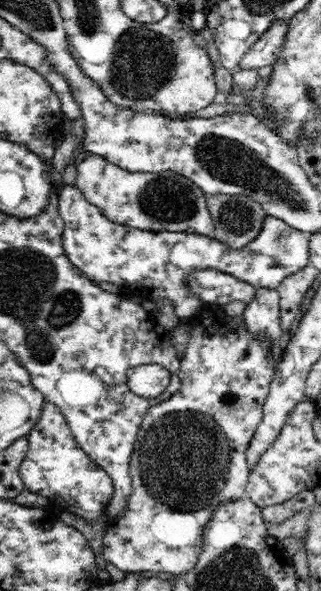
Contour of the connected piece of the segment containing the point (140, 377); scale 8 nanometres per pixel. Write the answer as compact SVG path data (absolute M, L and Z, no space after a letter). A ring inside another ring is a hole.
M141 365L127 370L127 384L143 398L155 398L169 386L170 372L161 365Z

